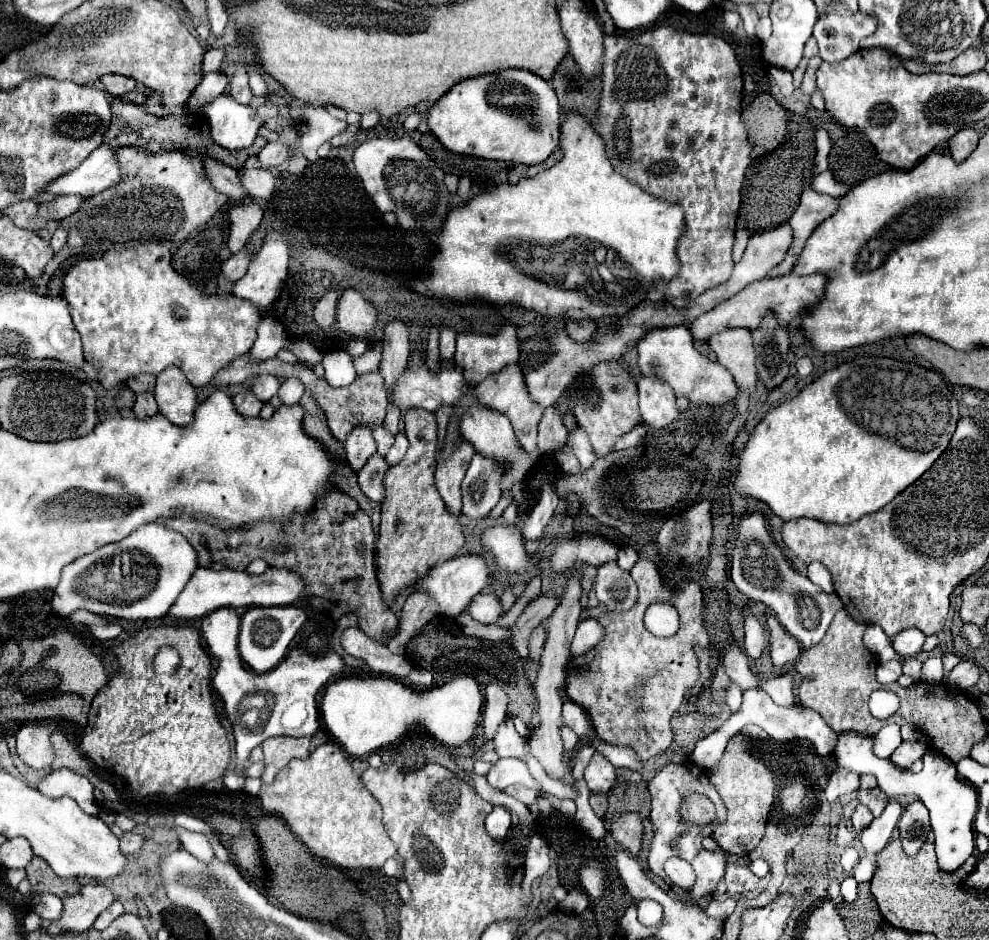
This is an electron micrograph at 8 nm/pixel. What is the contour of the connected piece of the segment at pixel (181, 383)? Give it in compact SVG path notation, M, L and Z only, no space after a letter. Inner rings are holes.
M167 367L167 371L157 375L155 399L159 405L159 413L173 425L185 427L193 421L193 413L197 409L195 387L187 383L179 367Z

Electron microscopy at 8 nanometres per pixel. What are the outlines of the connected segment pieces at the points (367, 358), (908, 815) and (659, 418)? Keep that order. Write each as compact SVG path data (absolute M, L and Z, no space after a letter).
M383 335L377 343L373 343L373 347L361 355L361 357L355 357L353 363L355 363L355 369L357 373L369 373L369 371L375 371L379 367L379 359L381 359L381 351L383 351Z
M911 801L903 809L897 827L899 827L903 849L907 851L907 855L915 855L915 851L919 851L919 847L927 841L927 835L931 833L927 807L921 801Z
M641 377L637 383L639 389L639 409L643 423L655 429L663 429L677 417L675 395L667 383L655 383L655 379Z

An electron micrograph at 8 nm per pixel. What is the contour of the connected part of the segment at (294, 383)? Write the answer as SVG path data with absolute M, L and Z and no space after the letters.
M285 379L285 383L279 387L279 399L283 405L297 405L301 395L303 395L303 385L299 383L299 379Z

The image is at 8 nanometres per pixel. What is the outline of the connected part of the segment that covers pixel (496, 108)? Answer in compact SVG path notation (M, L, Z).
M507 69L453 87L429 111L427 125L453 153L535 165L559 145L559 101L553 87L531 71Z

